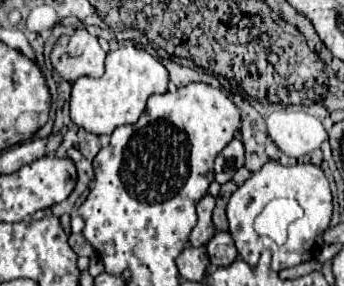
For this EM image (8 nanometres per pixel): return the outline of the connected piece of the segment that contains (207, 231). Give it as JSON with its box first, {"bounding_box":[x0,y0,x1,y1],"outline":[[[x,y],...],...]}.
{"bounding_box":[190,195,216,247],"outline":[[[206,195],[206,197],[200,199],[200,203],[198,203],[198,225],[190,233],[190,245],[192,247],[206,245],[216,233],[214,223],[212,223],[214,203],[216,203],[216,199],[212,195]]]}

